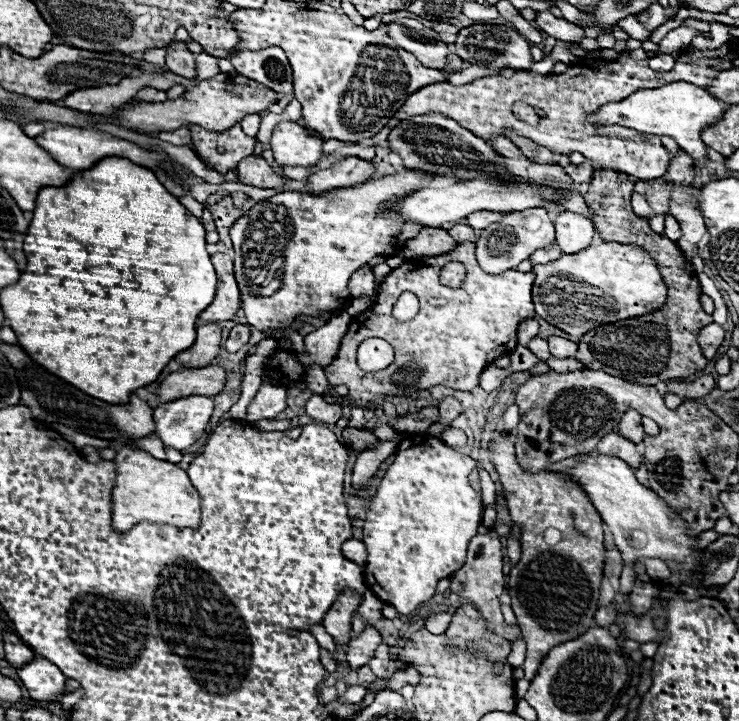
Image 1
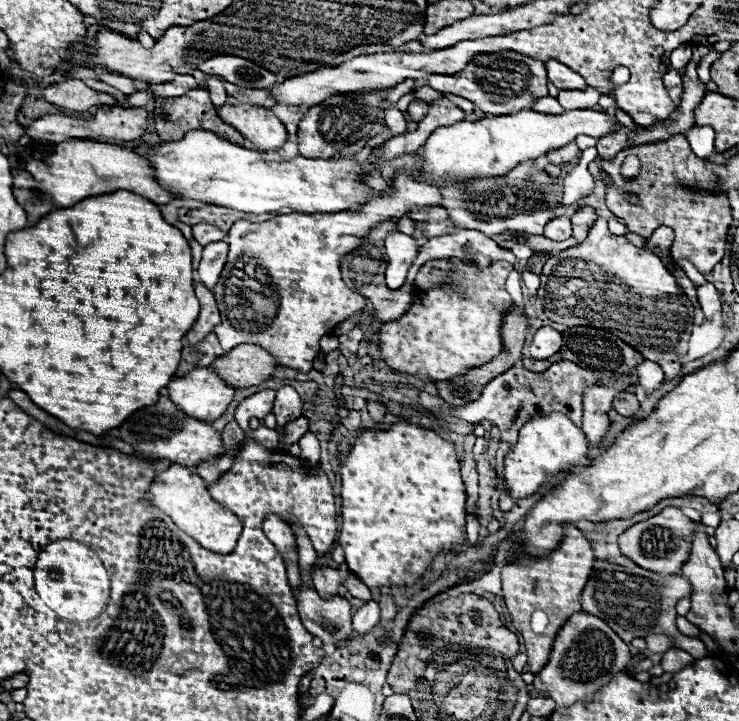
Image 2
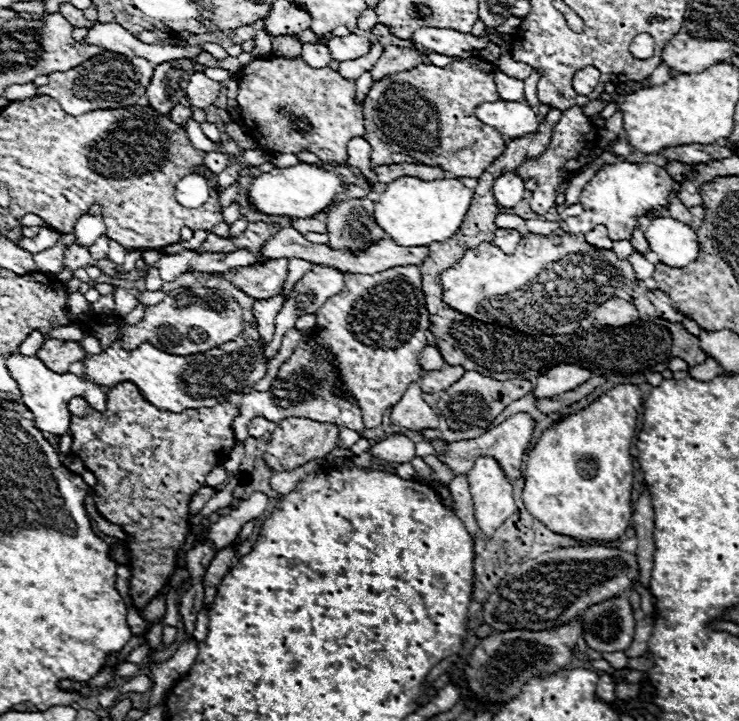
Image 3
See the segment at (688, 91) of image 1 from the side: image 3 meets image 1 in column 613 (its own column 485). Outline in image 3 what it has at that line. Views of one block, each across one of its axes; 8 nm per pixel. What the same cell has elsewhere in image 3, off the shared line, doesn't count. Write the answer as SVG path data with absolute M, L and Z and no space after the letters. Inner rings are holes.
M484 102L476 108L476 116L510 140L534 134L540 126L540 118L528 102Z

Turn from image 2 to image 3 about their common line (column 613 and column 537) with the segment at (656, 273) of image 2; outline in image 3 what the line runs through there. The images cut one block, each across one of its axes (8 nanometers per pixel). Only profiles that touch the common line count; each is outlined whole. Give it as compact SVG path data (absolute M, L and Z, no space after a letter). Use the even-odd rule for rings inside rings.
M528 232L526 236L522 236L514 254L504 254L498 246L490 242L482 242L476 248L466 250L460 262L456 262L446 272L440 272L440 282L446 304L450 304L450 308L466 316L492 324L500 322L528 334L552 336L552 334L572 334L580 326L582 318L590 314L594 302L602 304L604 300L610 300L616 288L628 292L634 286L636 278L630 262L616 258L612 250L600 250L586 242L578 242L568 232L560 236L544 236Z

